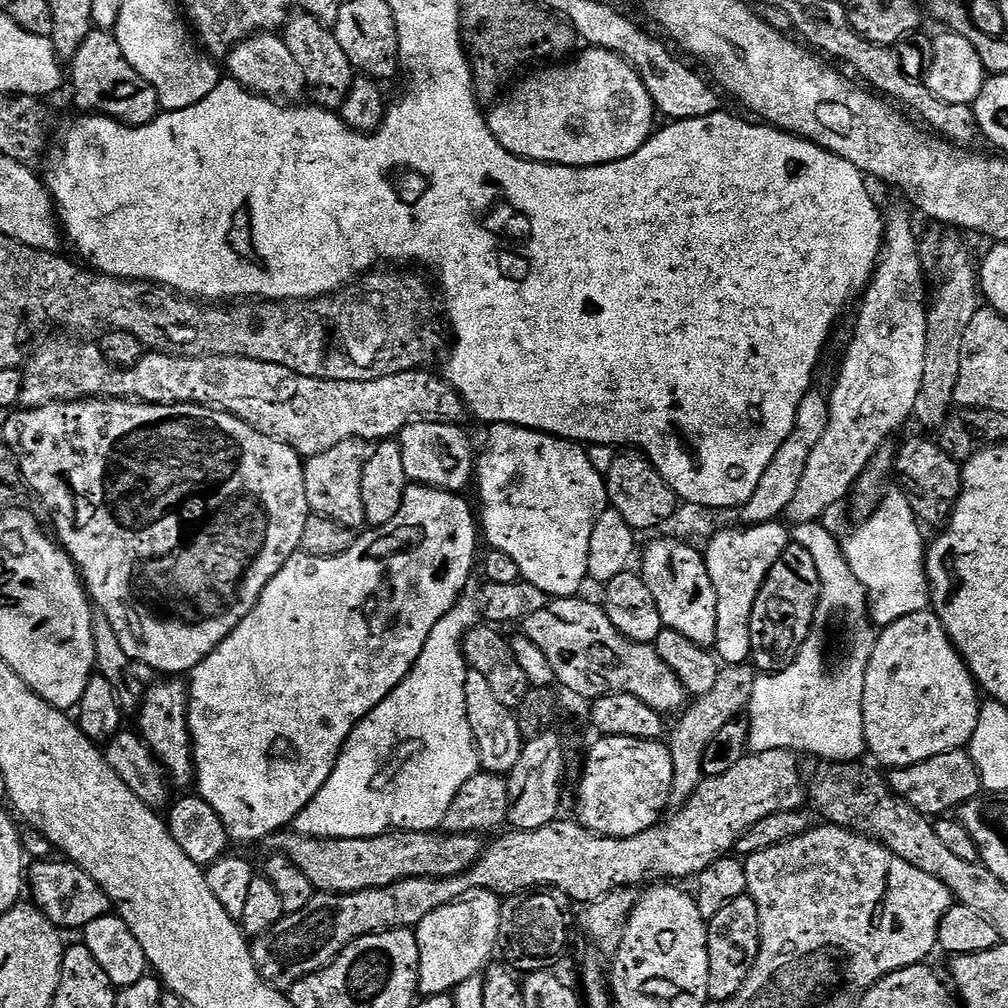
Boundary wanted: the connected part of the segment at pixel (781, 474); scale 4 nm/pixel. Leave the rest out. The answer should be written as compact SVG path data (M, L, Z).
M810 390L802 398L798 406L796 424L792 427L792 433L778 446L778 454L774 454L774 462L766 466L766 474L762 474L762 482L758 482L758 490L750 494L750 498L739 509L745 525L770 524L777 518L783 517L788 511L788 504L794 500L794 494L798 491L798 482L802 482L802 474L806 474L806 462L810 462L810 450L818 446L818 438L828 429L828 405L829 397L817 390Z

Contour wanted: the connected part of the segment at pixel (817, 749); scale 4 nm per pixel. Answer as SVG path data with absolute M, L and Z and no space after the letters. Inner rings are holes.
M824 522L795 525L790 540L810 550L818 570L820 603L816 606L816 620L822 622L837 616L848 631L848 649L831 668L824 657L824 636L820 630L814 630L786 670L757 675L748 707L748 751L786 749L804 756L818 756L826 762L853 763L867 753L862 699L866 670L878 635L868 614L868 595L844 557L841 541L836 540Z

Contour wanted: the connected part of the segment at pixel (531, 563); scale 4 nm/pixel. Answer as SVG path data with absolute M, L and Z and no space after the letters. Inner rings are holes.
M493 424L487 429L488 441L484 444L484 449L480 452L480 508L478 504L478 516L482 521L482 536L489 540L491 547L503 554L508 554L510 557L514 558L515 562L518 564L518 570L520 571L521 577L523 579L530 581L534 586L538 586L538 590L542 590L550 598L572 598L577 595L576 592L579 590L583 584L586 584L588 580L588 559L590 558L590 534L594 530L594 522L596 517L600 515L601 512L605 511L609 507L608 502L608 486L605 477L598 474L598 470L594 470L594 466L590 466L590 458L588 457L587 451L581 445L570 441L561 440L558 436L549 436L547 432L535 432L529 428L519 428L513 424Z

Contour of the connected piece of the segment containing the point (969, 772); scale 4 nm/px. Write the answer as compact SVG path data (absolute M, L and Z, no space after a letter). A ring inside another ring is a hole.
M955 748L946 754L934 754L934 758L926 758L926 762L918 762L905 768L893 768L887 782L894 795L910 802L914 810L929 818L955 813L982 792L978 766L974 766L972 755L964 748Z

